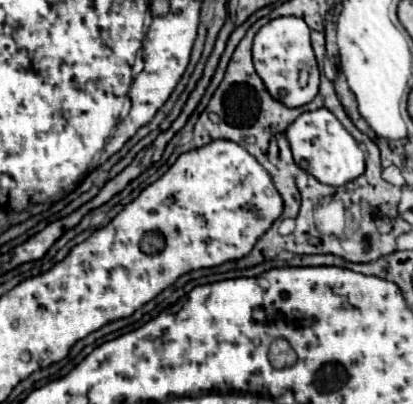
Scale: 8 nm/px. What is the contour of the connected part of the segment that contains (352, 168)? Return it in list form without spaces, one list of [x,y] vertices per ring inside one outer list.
[[[327,109],[302,113],[293,121],[293,125],[289,125],[287,141],[291,145],[295,163],[325,185],[341,187],[341,185],[357,179],[365,171],[365,151],[345,131],[345,127],[339,123],[339,119]]]

